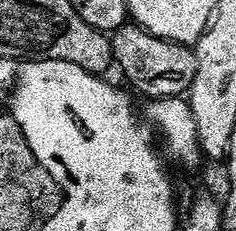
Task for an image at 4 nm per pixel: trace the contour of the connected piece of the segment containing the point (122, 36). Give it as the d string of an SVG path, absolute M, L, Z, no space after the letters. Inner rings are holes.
M139 25L122 26L111 32L110 38L115 66L132 82L133 92L141 91L149 101L179 99L191 92L194 77L198 77L198 61L191 46L160 39Z

